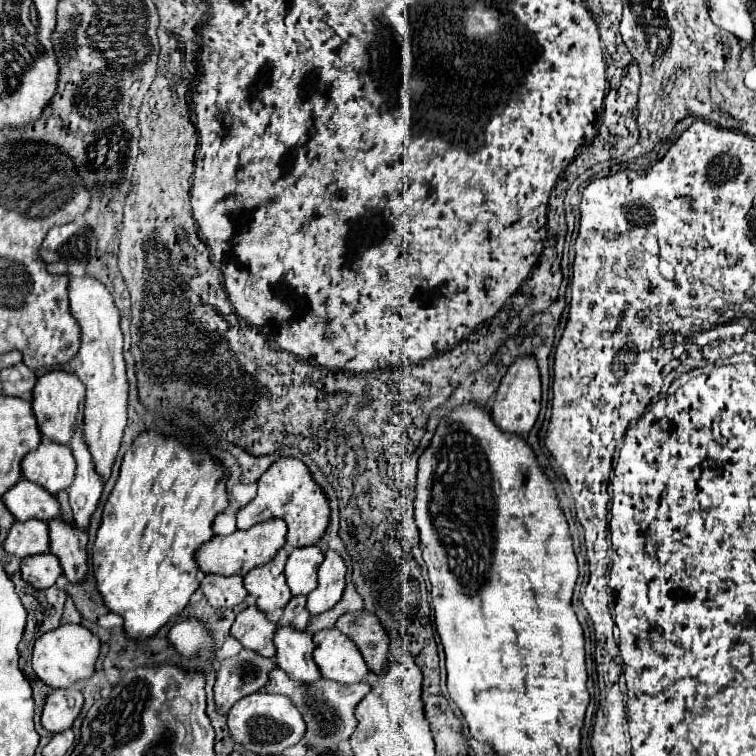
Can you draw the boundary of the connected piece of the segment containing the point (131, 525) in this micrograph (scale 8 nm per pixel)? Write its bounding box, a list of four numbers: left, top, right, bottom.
[92,431,226,641]

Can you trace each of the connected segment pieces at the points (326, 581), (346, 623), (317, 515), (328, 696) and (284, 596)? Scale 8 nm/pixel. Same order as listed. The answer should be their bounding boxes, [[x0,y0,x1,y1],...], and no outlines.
[[306,551,346,615],[336,611,390,673],[236,457,330,549],[264,669,370,753],[244,549,292,613]]

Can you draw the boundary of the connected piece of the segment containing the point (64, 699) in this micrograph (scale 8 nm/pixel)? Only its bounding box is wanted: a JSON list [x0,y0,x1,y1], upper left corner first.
[42,689,84,733]

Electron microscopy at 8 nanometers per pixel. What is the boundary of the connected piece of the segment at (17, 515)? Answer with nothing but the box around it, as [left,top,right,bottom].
[2,479,60,521]

